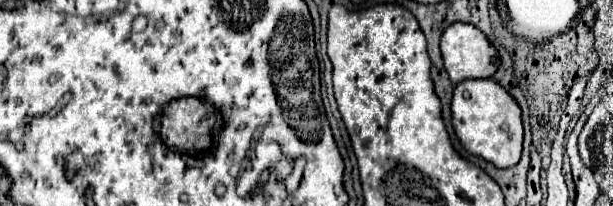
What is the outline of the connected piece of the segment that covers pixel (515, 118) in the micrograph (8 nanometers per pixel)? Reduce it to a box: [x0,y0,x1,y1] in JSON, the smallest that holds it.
[451,79,523,167]

